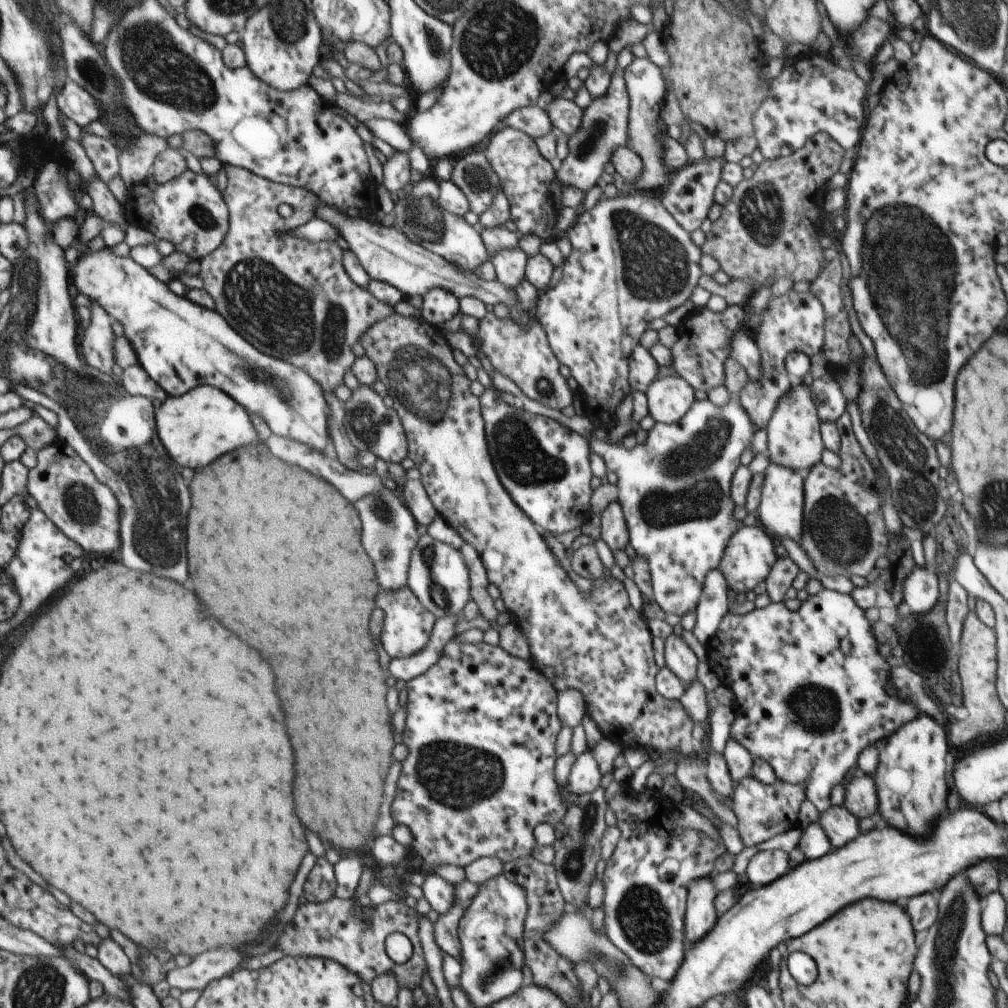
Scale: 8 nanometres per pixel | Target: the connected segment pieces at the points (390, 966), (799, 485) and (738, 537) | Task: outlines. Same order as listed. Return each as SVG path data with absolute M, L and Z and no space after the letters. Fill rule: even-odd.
M336 896L321 903L309 902L306 906L300 906L298 912L296 912L296 916L294 916L294 920L292 920L292 924L286 926L286 930L284 930L284 934L282 934L280 942L278 942L278 948L284 954L290 954L291 957L320 957L335 960L341 965L344 965L350 972L357 974L369 985L377 976L392 973L397 978L397 983L400 987L412 991L416 986L420 986L422 976L428 972L422 946L416 936L417 918L420 918L422 915L414 909L412 902L406 902L404 900L388 900L382 904L370 907L372 910L369 918L364 916L362 908L363 906L360 903L356 904L354 899L341 899ZM392 932L401 932L413 944L413 956L406 964L397 964L386 953L384 941Z
M771 461L764 474L765 481L762 487L761 501L756 512L758 521L760 521L761 525L764 524L764 528L770 534L776 534L781 538L788 537L798 543L803 534L804 474L774 464Z
M742 524L738 532L731 536L718 568L722 571L729 588L732 588L736 593L742 592L744 594L744 592L747 593L753 590L760 582L764 582L778 558L774 548L772 538L768 537L761 526L758 524L755 526Z

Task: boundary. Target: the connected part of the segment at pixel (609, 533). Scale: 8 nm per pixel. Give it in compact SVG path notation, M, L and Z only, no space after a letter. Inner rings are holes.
M618 502L610 503L601 516L601 539L610 547L612 552L624 550L629 543L629 530L625 521L622 507Z

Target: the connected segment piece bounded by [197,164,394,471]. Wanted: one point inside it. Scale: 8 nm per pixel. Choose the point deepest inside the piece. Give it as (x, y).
(291, 298)

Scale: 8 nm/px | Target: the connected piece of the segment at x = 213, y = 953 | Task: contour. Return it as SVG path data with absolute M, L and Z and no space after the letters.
M210 950L200 954L192 964L172 969L165 980L172 988L179 988L182 992L187 990L204 990L209 982L222 978L240 964L242 954L236 950Z

